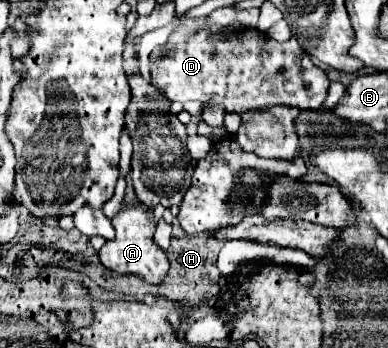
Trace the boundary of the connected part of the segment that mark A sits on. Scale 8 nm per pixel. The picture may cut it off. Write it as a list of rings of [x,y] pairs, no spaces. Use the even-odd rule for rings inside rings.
[[[141,204],[123,206],[113,218],[113,228],[115,228],[115,240],[105,242],[105,246],[101,248],[99,252],[101,264],[115,274],[131,274],[149,284],[161,284],[169,272],[169,260],[165,252],[157,248],[153,242],[155,224],[153,224],[151,208],[145,208]]]

